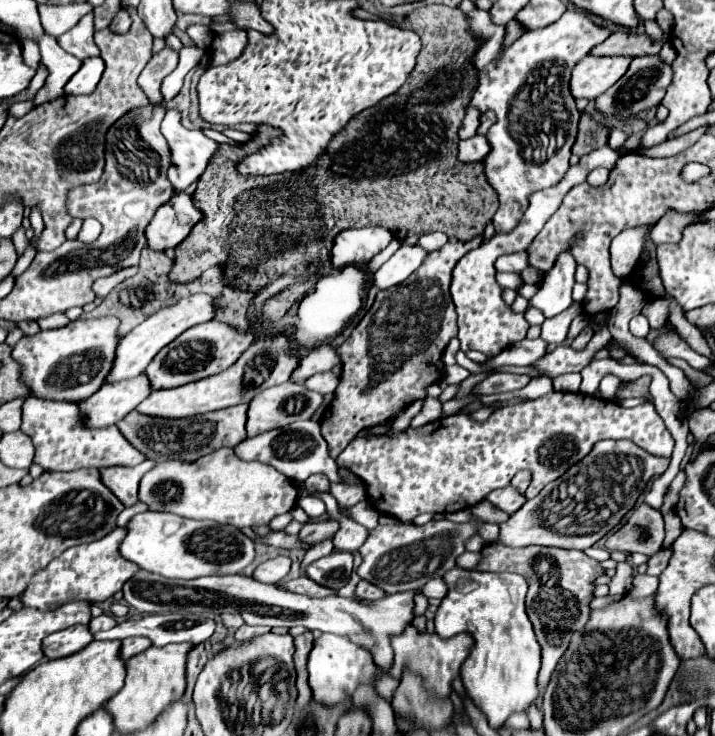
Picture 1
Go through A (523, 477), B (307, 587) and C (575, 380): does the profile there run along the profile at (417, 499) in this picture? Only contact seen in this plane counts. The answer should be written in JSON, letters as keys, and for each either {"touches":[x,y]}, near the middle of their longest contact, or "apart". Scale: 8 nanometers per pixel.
{"A":{"touches":[530,480]},"B":"apart","C":{"touches":[565,392]}}

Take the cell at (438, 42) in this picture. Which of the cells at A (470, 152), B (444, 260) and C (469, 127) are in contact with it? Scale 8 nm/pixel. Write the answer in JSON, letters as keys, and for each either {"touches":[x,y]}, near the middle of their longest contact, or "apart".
{"A":{"touches":[464,161]},"B":{"touches":[472,238]},"C":{"touches":[461,124]}}

